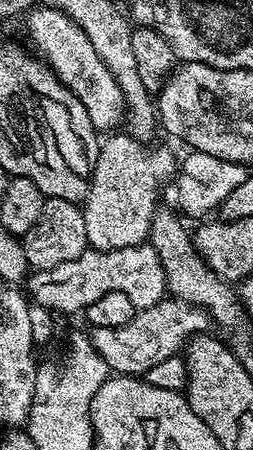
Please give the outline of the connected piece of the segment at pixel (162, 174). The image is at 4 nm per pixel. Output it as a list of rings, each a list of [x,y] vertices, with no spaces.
[[[111,134],[106,137],[99,157],[94,157],[87,199],[82,205],[85,218],[87,242],[92,249],[112,252],[118,248],[128,248],[144,243],[151,235],[151,220],[155,217],[159,200],[159,187],[177,172],[177,156],[167,148],[147,148],[144,141],[135,140],[130,134]]]

